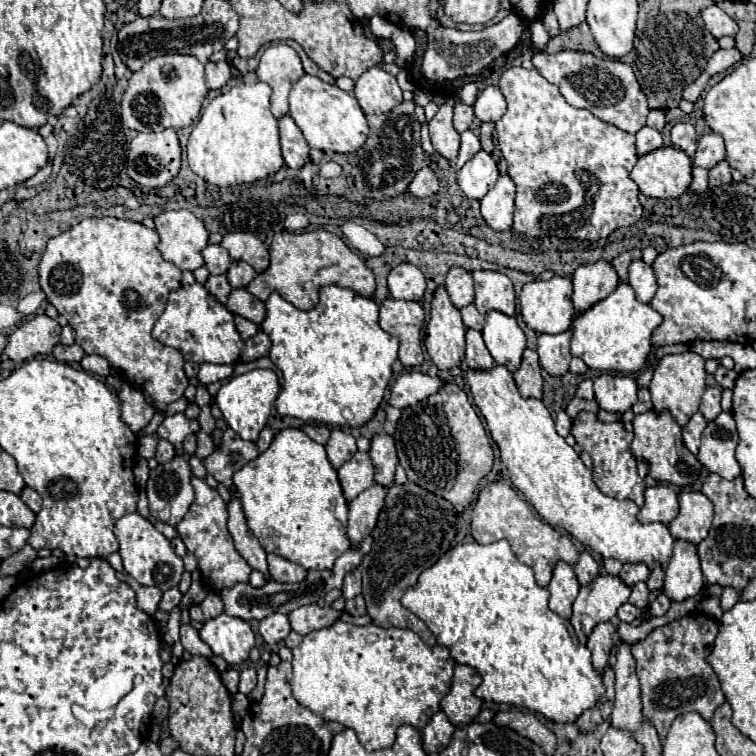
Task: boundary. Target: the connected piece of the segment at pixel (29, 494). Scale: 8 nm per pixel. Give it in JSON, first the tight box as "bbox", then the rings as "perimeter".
{"bbox":[21,487,41,513],"perimeter":[[[25,487],[25,489],[21,491],[21,499],[27,503],[27,507],[29,507],[33,513],[39,513],[39,511],[41,511],[41,497],[39,497],[37,491]]]}

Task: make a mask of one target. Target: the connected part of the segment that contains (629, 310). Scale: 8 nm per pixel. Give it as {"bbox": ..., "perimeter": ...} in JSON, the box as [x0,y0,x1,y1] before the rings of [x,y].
{"bbox":[571,283,663,373],"perimeter":[[[621,283],[607,299],[599,301],[589,311],[573,319],[571,355],[581,357],[585,365],[595,371],[619,371],[619,373],[641,371],[653,349],[651,333],[661,321],[663,317],[655,309],[635,299],[635,291],[631,285]]]}

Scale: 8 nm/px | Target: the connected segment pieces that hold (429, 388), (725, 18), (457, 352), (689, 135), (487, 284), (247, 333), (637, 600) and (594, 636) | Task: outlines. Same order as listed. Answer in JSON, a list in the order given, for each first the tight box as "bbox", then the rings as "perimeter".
[{"bbox":[389,371,443,407],"perimeter":[[[409,371],[397,377],[393,389],[391,389],[391,399],[389,403],[393,407],[411,407],[423,399],[427,399],[429,395],[435,395],[441,389],[443,381],[439,377],[431,377],[427,373],[419,373],[419,371]]]},{"bbox":[701,5,737,39],"perimeter":[[[717,5],[705,7],[705,9],[701,11],[701,17],[703,17],[703,21],[705,21],[705,29],[707,29],[715,39],[721,39],[723,35],[731,35],[731,37],[737,35],[737,23],[735,23],[725,11],[721,11]]]},{"bbox":[425,287,465,371],"perimeter":[[[445,287],[435,291],[431,319],[425,329],[425,347],[437,369],[447,371],[465,359],[465,325],[461,313],[449,301]]]},{"bbox":[671,123,697,157],"perimeter":[[[675,123],[671,127],[671,143],[679,149],[683,149],[689,157],[693,157],[697,149],[697,133],[691,123]]]},{"bbox":[475,271,515,315],"perimeter":[[[475,271],[475,307],[481,315],[489,311],[501,311],[505,315],[515,315],[515,289],[507,275],[499,271]]]},{"bbox":[235,315,259,341],"perimeter":[[[235,315],[235,327],[237,327],[237,331],[239,331],[239,335],[241,335],[243,341],[249,339],[249,337],[253,337],[259,331],[259,325],[255,325],[253,321],[249,321],[249,319],[241,317],[241,315]]]},{"bbox":[629,583,649,609],"perimeter":[[[637,583],[637,585],[633,585],[633,589],[631,589],[629,603],[635,605],[635,607],[639,607],[639,609],[643,609],[643,607],[647,605],[647,595],[649,595],[647,585],[645,585],[645,583]]]},{"bbox":[587,623,615,671],"perimeter":[[[599,623],[593,633],[589,635],[587,641],[587,649],[593,653],[593,669],[595,671],[603,671],[607,661],[609,661],[609,653],[613,649],[613,635],[615,635],[615,625],[613,623]]]}]

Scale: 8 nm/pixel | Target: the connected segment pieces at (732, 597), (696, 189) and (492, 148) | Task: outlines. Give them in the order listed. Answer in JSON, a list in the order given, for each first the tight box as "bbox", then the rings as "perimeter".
[{"bbox":[719,587,739,611],"perimeter":[[[725,587],[723,593],[721,593],[721,597],[719,597],[719,601],[721,601],[721,609],[729,611],[739,601],[739,593],[733,587]]]},{"bbox":[691,167,707,195],"perimeter":[[[693,167],[693,183],[691,183],[691,191],[693,193],[697,193],[697,195],[701,195],[701,193],[705,193],[707,191],[707,169],[701,169],[701,167]]]},{"bbox":[481,123,501,161],"perimeter":[[[481,123],[481,145],[483,145],[483,151],[487,151],[495,161],[501,159],[501,153],[497,149],[497,145],[493,143],[493,131],[495,131],[495,125],[493,123]]]}]

